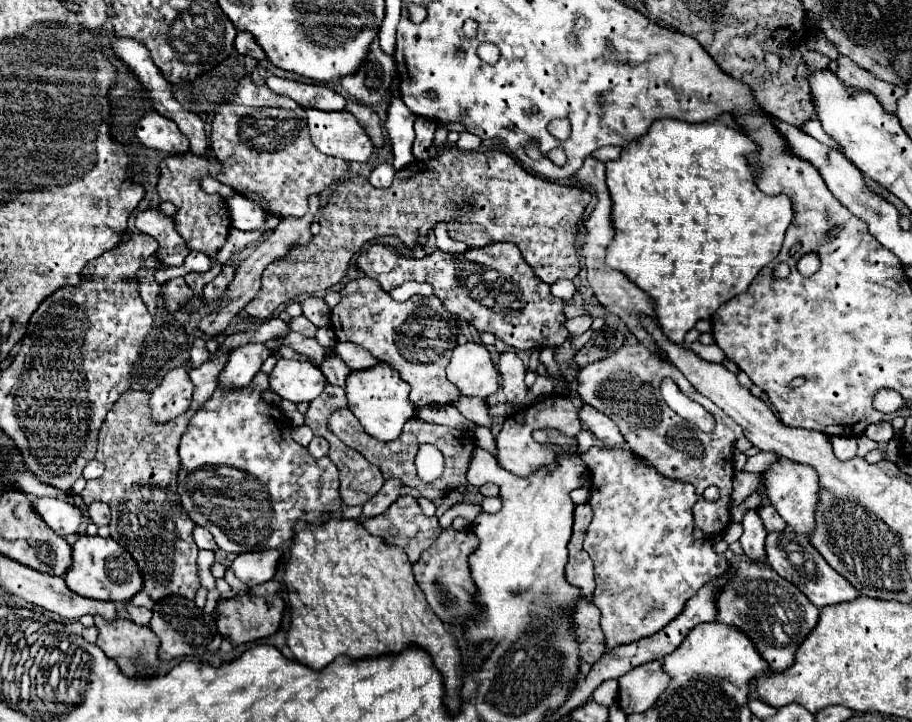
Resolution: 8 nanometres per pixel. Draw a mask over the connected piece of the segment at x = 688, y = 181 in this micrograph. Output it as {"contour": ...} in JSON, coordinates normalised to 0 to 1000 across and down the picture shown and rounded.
{"contour":[[[720,165],[714,170],[712,181],[707,187],[703,187],[701,193],[692,195],[688,204],[683,204],[681,217],[674,223],[666,226],[663,242],[666,242],[666,259],[668,259],[668,270],[670,270],[670,289],[672,289],[672,317],[674,325],[666,342],[666,356],[663,364],[672,373],[679,373],[681,378],[685,378],[690,384],[690,389],[694,389],[698,398],[703,398],[705,403],[709,403],[720,422],[720,445],[729,461],[729,467],[734,467],[734,472],[749,478],[751,472],[751,461],[769,442],[777,442],[795,417],[804,414],[810,406],[817,406],[817,400],[821,398],[821,392],[830,384],[830,378],[845,364],[859,337],[861,320],[867,309],[870,292],[867,292],[867,278],[861,270],[839,270],[830,262],[828,251],[826,251],[826,240],[821,231],[821,223],[817,217],[817,212],[826,212],[828,201],[823,193],[819,193],[815,184],[804,181],[802,176],[793,173],[791,168],[777,168],[777,170],[751,170],[751,168],[742,168],[742,165]]]}

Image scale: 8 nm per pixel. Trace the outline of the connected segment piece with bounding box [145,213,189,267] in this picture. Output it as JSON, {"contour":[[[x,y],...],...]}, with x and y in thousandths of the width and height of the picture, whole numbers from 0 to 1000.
{"contour":[[[166,295],[166,301],[168,306],[159,323],[163,323],[174,337],[174,345],[172,345],[174,359],[179,361],[179,367],[198,370],[203,356],[207,353],[207,345],[203,339],[203,331],[194,323],[190,312],[190,301],[181,301],[172,295]]]}

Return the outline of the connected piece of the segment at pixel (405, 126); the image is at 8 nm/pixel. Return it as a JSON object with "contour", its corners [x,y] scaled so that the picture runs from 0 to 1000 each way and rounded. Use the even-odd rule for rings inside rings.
{"contour":[[[431,134],[427,143],[427,151],[424,151],[422,179],[427,187],[429,206],[431,206],[431,231],[433,234],[442,234],[451,223],[455,223],[455,217],[451,212],[451,201],[455,195],[453,168],[455,168],[455,159],[448,157],[446,145],[438,134]]]}

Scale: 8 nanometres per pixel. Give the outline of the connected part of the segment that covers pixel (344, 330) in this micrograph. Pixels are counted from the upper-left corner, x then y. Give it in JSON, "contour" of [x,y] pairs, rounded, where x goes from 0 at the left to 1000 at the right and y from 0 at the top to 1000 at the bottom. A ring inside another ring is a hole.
{"contour":[[[407,384],[383,389],[372,406],[374,417],[363,428],[361,442],[370,472],[391,475],[405,483],[416,500],[438,514],[440,525],[451,533],[448,555],[455,564],[495,561],[503,553],[501,536],[488,522],[488,508],[497,489],[495,483],[501,478],[501,447],[477,409],[455,409],[438,420]]]}

